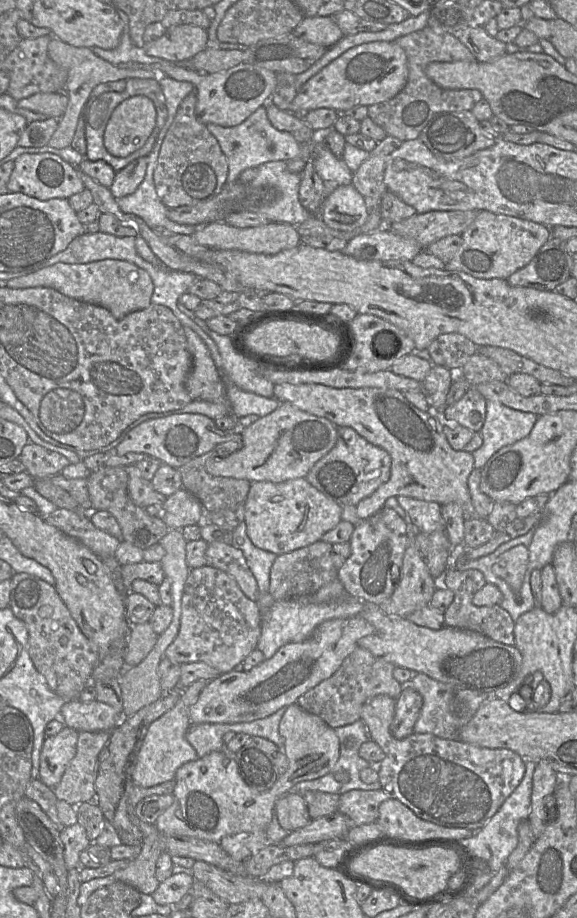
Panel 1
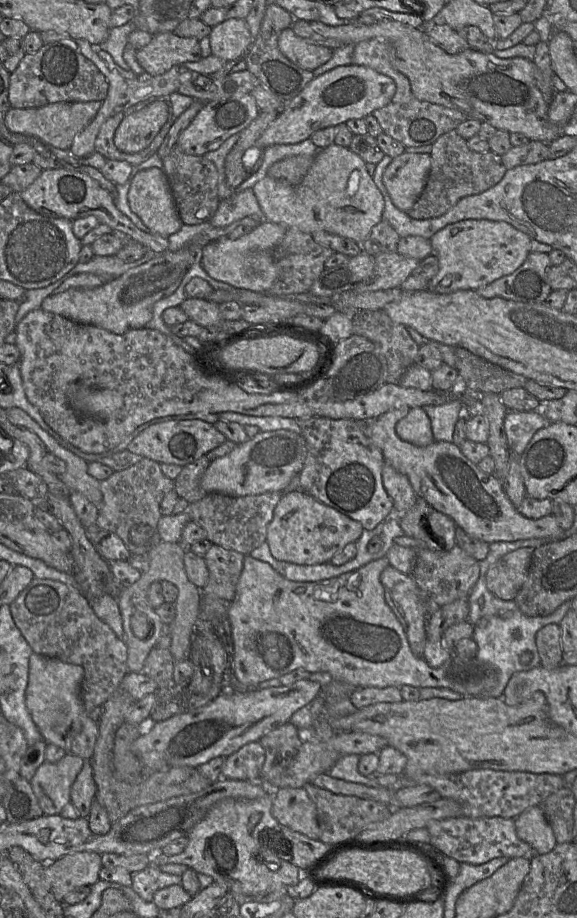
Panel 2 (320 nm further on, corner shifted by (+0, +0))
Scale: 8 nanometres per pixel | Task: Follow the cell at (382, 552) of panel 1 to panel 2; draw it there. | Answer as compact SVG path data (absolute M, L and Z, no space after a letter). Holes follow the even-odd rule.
M388 565L380 575L385 600L403 626L414 655L423 657L427 638L427 615L422 591L411 574Z

